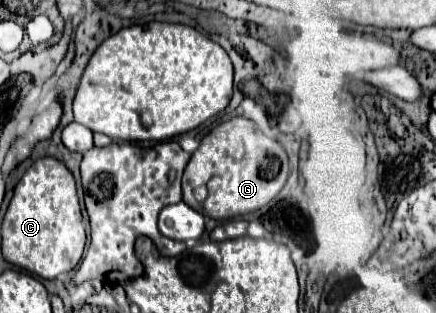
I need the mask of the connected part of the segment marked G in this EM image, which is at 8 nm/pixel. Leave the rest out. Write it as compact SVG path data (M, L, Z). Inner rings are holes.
M239 116L215 126L193 152L183 174L183 202L203 216L229 220L269 204L287 176L289 160L283 146L265 136L253 120Z

